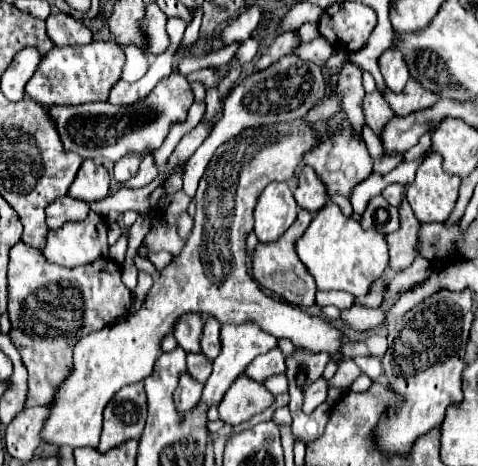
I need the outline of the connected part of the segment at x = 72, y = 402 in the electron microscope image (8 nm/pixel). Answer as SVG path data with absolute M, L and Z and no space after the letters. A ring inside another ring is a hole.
M346 63L338 79L340 111L330 121L306 123L296 119L292 123L248 127L240 135L220 145L208 163L206 175L200 179L196 193L194 229L182 253L160 271L138 313L126 315L110 327L90 333L74 347L74 371L64 387L54 397L54 413L50 413L42 439L58 447L98 447L102 433L102 413L108 401L130 383L146 379L160 351L160 339L172 333L174 323L184 313L214 315L220 323L256 323L276 339L290 339L296 349L312 353L328 353L340 365L346 361L342 345L348 341L344 333L328 319L314 317L302 309L276 301L260 291L258 283L246 269L246 235L252 231L256 197L270 181L290 181L300 165L304 153L320 145L322 135L334 135L346 121L350 129L362 137L364 121L364 85L362 69ZM322 133L322 135L320 135Z

